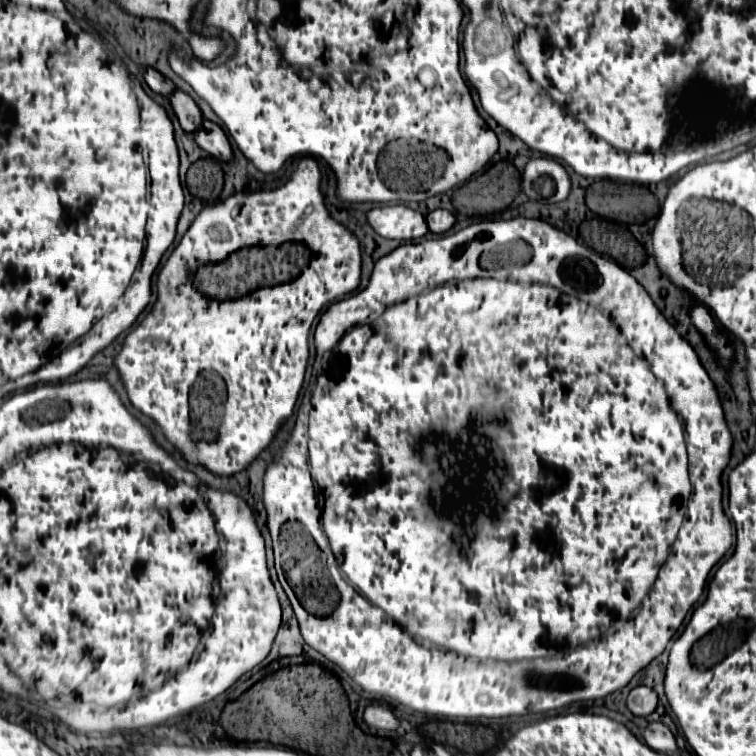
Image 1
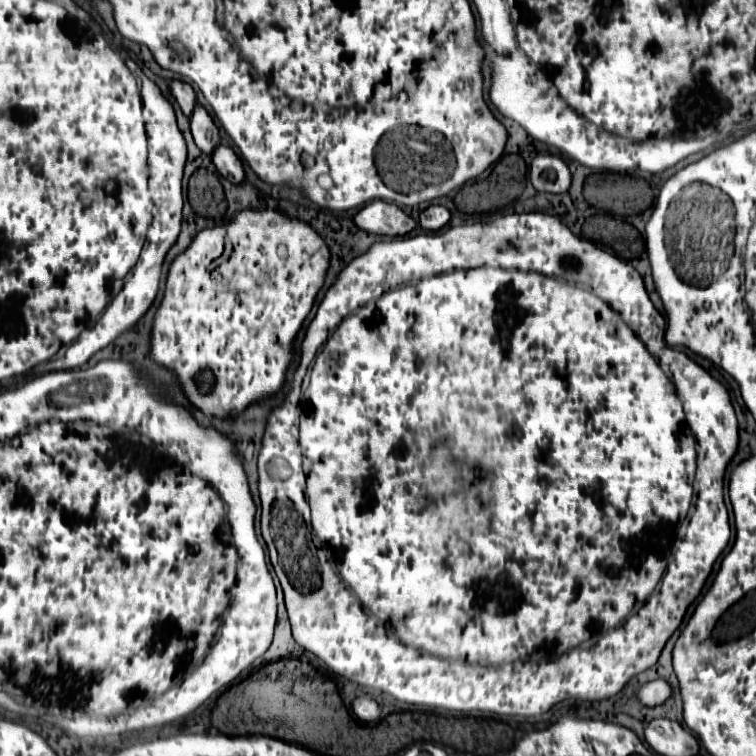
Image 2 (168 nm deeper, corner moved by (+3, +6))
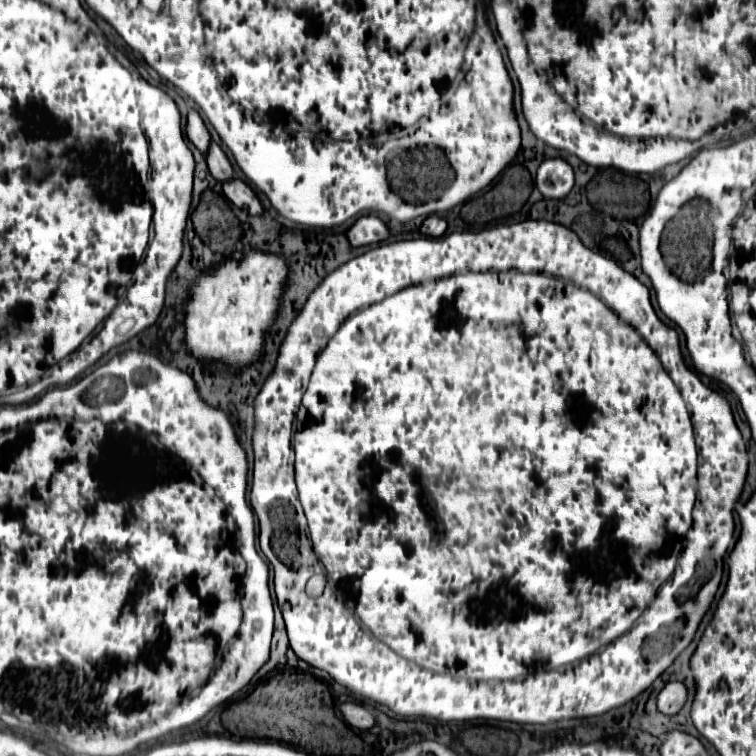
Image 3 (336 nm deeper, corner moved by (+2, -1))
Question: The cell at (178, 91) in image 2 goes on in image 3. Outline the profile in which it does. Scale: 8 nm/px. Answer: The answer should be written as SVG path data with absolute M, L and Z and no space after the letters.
M196 112L188 114L188 124L186 124L186 136L190 138L190 142L206 156L208 148L210 148L210 134L202 122L202 118Z

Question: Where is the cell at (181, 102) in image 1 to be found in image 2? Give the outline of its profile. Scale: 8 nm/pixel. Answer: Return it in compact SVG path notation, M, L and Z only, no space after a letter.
M199 103L195 105L195 109L189 117L189 125L191 125L191 133L193 133L197 147L211 155L211 149L219 143L219 129L215 127L213 119Z

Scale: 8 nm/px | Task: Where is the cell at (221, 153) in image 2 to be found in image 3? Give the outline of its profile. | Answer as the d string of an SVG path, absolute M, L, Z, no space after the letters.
M230 180L228 184L224 184L224 194L234 206L248 212L250 216L262 216L264 214L264 208L262 208L258 196L242 180Z

